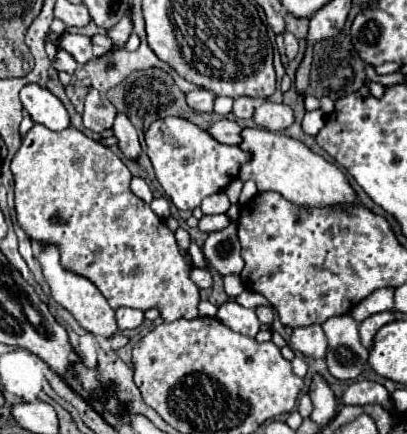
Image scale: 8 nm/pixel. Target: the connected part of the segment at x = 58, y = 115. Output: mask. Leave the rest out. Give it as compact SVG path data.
M26 85L20 91L20 99L34 123L40 123L52 131L62 131L70 125L68 111L60 103L60 99L48 89L42 89L38 85Z

